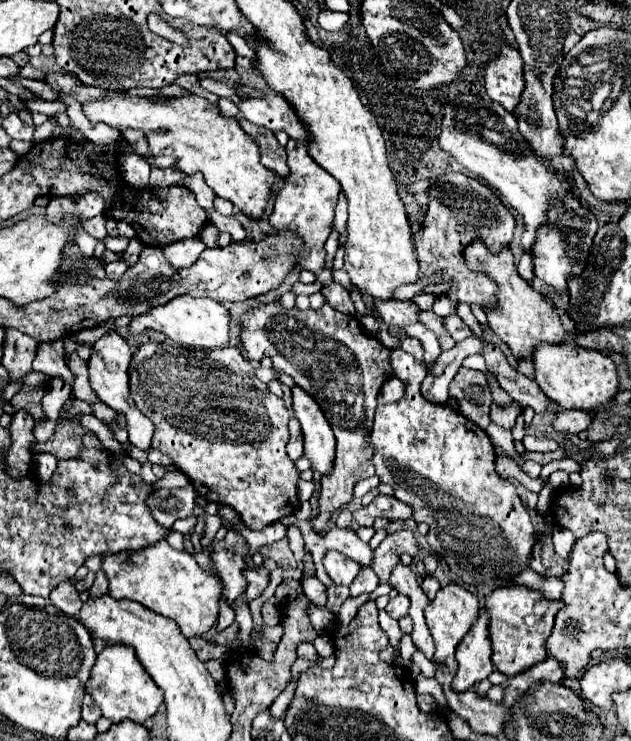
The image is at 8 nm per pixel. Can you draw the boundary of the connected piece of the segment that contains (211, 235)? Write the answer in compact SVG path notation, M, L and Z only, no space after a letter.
M208 225L203 228L199 234L199 238L204 242L207 248L214 248L217 247L218 244L216 243L218 239L219 230L214 227L213 225Z

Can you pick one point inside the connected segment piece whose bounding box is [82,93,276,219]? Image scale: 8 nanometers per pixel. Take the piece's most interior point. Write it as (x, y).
(197, 134)

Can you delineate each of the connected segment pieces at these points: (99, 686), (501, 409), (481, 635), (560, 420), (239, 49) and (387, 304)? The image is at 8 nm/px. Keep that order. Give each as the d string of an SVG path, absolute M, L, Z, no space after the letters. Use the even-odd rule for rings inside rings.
M112 645L104 647L98 653L90 679L86 681L86 693L92 695L94 703L102 709L102 715L112 723L120 723L124 719L144 723L160 709L164 697L162 689L156 687L156 683L152 681L152 677L148 677L140 661L136 661L134 649L130 645Z
M492 403L490 405L490 419L492 419L492 423L496 423L496 425L500 425L504 429L512 429L518 415L520 415L520 407L516 403L510 403L510 405Z
M480 607L478 619L474 621L472 629L468 631L468 635L460 641L456 649L458 671L452 681L454 691L466 691L468 687L486 679L494 671L494 665L490 661L492 647L488 637L488 621L490 617L486 607Z
M570 409L570 411L558 413L558 415L554 417L554 421L552 421L552 427L554 427L554 431L558 431L558 433L568 433L568 435L574 433L574 435L576 435L576 433L588 429L590 423L592 423L590 413L578 411L578 409Z
M228 33L226 39L228 39L230 45L234 47L236 55L240 55L240 57L248 57L248 59L254 59L254 47L248 45L248 41L244 41L242 37L236 37L236 33Z
M376 301L372 307L388 325L418 323L418 307L412 301Z

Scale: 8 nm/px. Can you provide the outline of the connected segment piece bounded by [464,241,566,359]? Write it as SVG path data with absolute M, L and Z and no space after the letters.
M474 241L472 245L468 245L468 249L464 251L466 265L472 271L486 273L488 277L492 277L498 283L498 289L500 289L498 305L496 307L488 307L486 315L488 315L490 329L508 345L512 355L516 359L532 359L532 353L540 343L554 343L554 345L564 343L566 331L564 331L564 327L560 323L556 307L552 305L552 301L546 295L542 295L536 289L532 289L532 285L528 285L516 273L510 249L502 249L500 255L490 255L482 241Z

